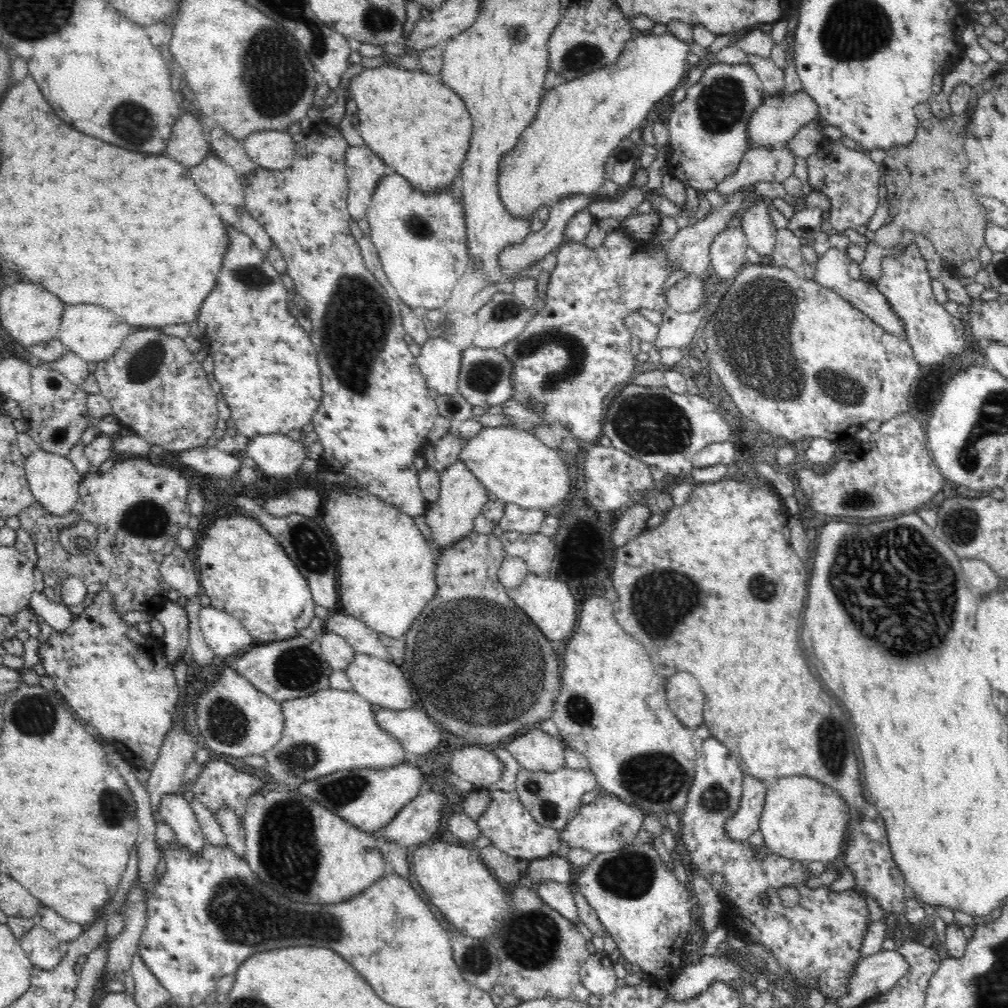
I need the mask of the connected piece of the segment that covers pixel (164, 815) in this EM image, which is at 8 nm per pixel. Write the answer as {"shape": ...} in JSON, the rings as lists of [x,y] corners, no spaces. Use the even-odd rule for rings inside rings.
{"shape":[[[183,792],[166,794],[162,796],[162,804],[155,816],[159,820],[164,820],[165,826],[174,831],[180,846],[189,848],[190,852],[198,856],[207,840],[200,829],[200,824],[196,821],[194,811],[188,804],[188,797]]]}

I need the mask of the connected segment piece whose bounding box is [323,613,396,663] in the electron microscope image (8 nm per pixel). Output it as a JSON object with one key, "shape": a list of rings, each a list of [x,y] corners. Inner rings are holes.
{"shape":[[[336,613],[324,620],[325,631],[336,633],[352,646],[356,653],[368,654],[382,660],[396,663],[392,655],[388,653],[382,639],[378,639],[378,633],[373,628],[366,626],[357,618],[350,615]]]}

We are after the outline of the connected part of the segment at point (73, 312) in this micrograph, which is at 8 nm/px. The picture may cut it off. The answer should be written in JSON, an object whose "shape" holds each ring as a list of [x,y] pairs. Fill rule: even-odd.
{"shape":[[[65,304],[57,338],[68,352],[78,355],[87,363],[100,362],[118,351],[124,338],[133,330],[131,325],[124,323],[107,308],[93,304]]]}

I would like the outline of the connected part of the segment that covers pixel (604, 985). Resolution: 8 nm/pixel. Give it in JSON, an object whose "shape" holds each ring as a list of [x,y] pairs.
{"shape":[[[596,952],[580,968],[581,983],[599,999],[612,994],[619,983],[613,961],[607,954]]]}

